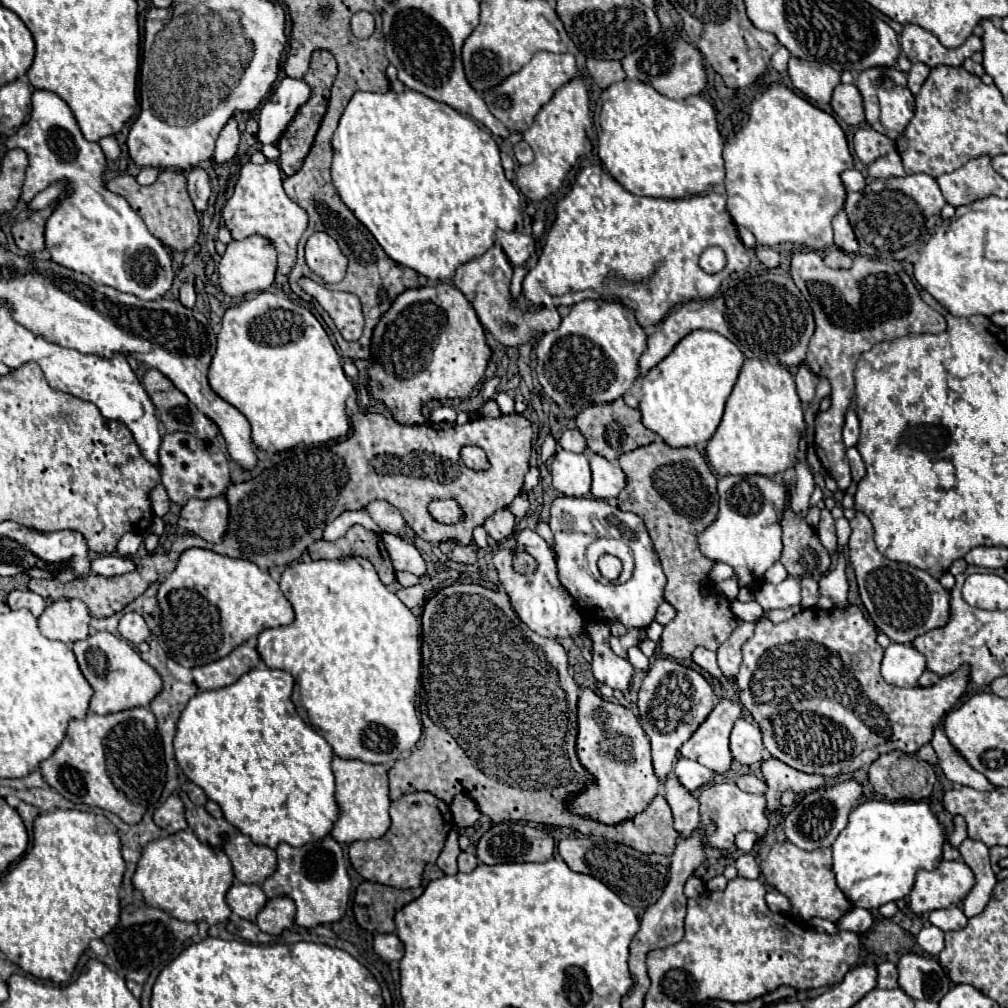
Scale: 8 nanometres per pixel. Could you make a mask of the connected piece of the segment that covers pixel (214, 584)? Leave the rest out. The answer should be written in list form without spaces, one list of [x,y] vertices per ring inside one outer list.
[[[188,549],[158,591],[164,617],[162,647],[170,659],[194,669],[226,657],[240,643],[264,629],[294,621],[294,609],[278,583],[254,563],[232,559],[208,549]]]

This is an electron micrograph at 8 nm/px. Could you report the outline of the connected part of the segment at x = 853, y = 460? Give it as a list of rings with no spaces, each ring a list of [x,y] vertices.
[[[856,447],[848,449],[848,459],[850,459],[850,467],[852,467],[852,479],[860,481],[866,471],[864,471],[864,461],[862,461],[862,457],[860,457]]]

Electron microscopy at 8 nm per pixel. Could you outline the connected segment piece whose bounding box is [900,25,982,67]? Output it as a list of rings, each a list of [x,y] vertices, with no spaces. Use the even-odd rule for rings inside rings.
[[[904,25],[904,31],[900,35],[902,41],[902,51],[912,63],[926,63],[928,67],[938,67],[938,65],[952,65],[960,67],[966,57],[970,57],[974,51],[982,49],[982,41],[976,35],[970,35],[964,45],[956,49],[944,47],[932,33],[918,25]]]

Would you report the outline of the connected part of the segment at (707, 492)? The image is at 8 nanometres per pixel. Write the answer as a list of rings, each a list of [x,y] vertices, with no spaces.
[[[662,439],[624,453],[618,459],[618,465],[628,479],[626,489],[618,495],[618,507],[622,511],[636,513],[646,523],[662,569],[668,577],[664,599],[676,609],[676,617],[664,627],[660,651],[676,661],[692,661],[692,649],[696,647],[716,651],[738,625],[726,595],[702,593],[704,587],[710,587],[708,573],[716,563],[708,561],[708,557],[700,553],[696,537],[716,521],[716,475],[698,449],[672,449]]]

